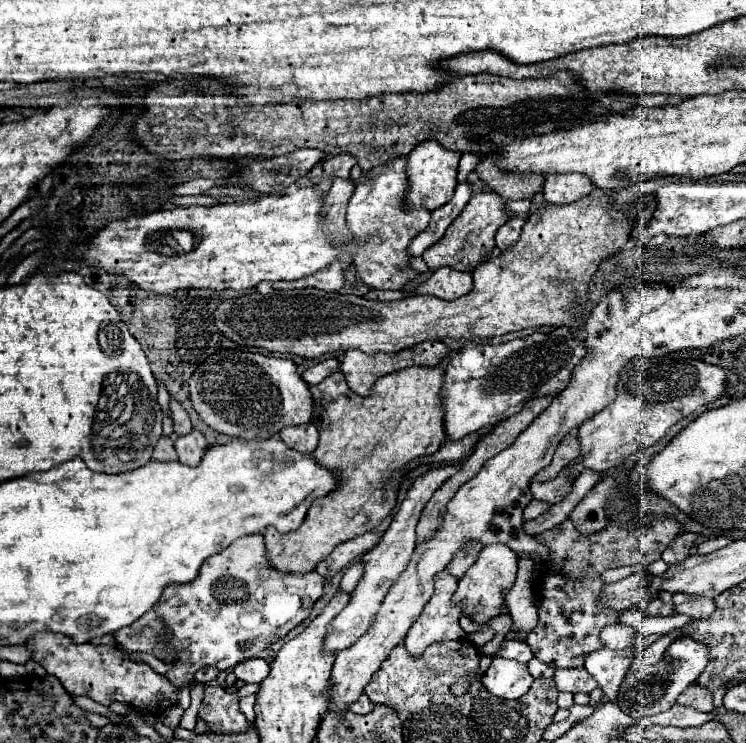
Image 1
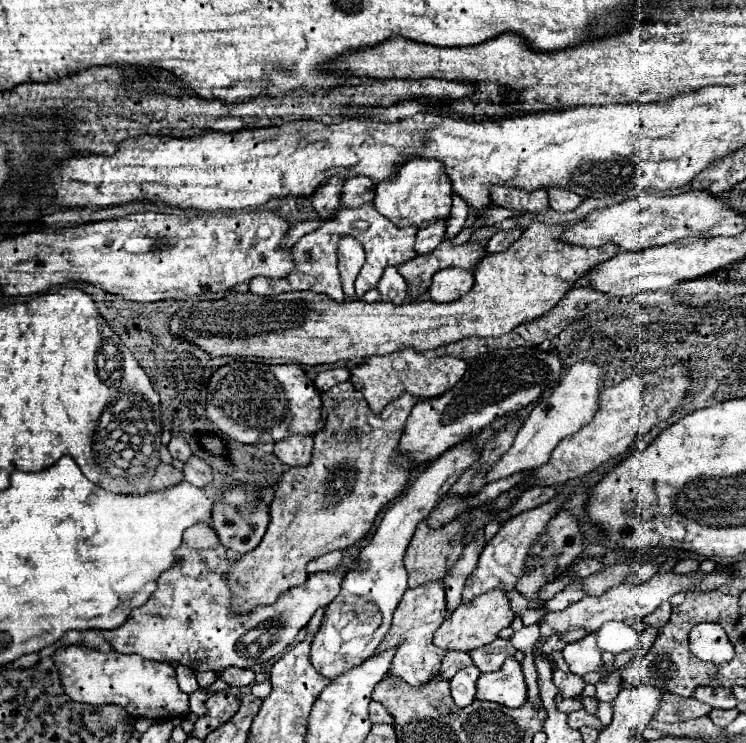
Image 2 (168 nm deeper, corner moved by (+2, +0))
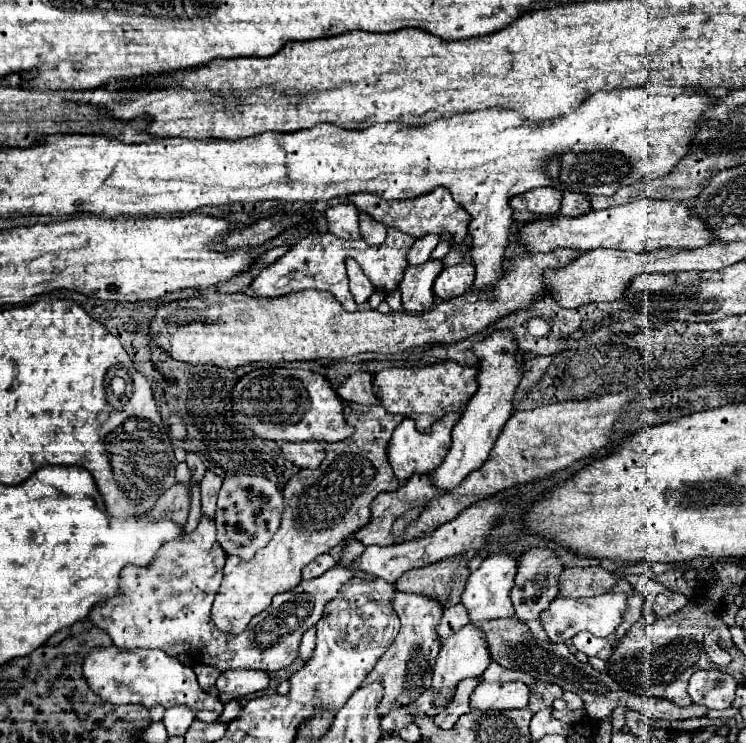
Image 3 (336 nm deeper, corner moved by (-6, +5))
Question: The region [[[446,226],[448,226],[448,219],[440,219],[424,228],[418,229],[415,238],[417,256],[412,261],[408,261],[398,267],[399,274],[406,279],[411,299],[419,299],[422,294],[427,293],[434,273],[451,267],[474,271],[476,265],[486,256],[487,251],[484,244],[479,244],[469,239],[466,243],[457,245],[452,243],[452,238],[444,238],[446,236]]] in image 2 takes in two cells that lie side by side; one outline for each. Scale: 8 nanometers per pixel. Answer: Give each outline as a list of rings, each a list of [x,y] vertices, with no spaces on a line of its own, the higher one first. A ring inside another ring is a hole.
[[[440,219],[418,229],[415,238],[417,254],[427,254],[436,250],[436,247],[442,243],[444,236],[446,236],[446,226],[448,226],[448,219]]]
[[[444,238],[436,250],[427,254],[417,254],[412,261],[401,264],[398,272],[406,279],[409,297],[419,299],[422,294],[427,293],[434,273],[451,267],[474,271],[486,253],[484,244],[471,239],[457,245],[452,243],[452,238]]]

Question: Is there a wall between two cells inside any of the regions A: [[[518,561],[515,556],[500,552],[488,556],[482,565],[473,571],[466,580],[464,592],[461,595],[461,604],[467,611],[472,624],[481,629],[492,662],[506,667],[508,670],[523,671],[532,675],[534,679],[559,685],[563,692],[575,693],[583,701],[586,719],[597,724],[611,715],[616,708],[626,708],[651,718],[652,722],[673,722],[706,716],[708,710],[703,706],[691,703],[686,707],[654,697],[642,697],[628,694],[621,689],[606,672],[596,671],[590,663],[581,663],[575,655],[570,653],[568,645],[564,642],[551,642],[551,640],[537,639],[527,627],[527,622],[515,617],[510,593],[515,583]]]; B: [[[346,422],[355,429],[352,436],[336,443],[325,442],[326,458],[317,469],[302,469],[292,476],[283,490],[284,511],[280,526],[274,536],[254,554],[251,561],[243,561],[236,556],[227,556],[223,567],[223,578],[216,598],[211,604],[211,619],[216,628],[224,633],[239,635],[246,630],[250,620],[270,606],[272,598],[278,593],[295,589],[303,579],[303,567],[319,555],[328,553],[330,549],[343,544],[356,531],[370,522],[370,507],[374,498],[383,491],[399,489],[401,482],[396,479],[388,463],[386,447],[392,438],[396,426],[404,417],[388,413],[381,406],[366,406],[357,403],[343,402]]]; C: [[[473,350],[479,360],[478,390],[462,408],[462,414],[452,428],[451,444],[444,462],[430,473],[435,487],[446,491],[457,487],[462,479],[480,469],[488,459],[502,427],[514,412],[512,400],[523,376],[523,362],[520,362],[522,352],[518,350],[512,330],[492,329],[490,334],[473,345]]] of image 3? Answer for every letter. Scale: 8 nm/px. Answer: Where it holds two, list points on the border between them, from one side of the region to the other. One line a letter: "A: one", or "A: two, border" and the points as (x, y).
A: two, border (514, 617), (483, 619), (472, 623)
B: one
C: one

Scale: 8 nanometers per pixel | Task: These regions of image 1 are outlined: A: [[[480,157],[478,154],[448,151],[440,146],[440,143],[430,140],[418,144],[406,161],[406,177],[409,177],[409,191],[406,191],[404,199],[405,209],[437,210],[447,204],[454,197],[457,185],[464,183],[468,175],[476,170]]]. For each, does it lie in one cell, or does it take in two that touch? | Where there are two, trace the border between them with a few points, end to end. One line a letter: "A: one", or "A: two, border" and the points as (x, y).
A: two, border (461, 154), (457, 161), (458, 165), (455, 176), (458, 184)

